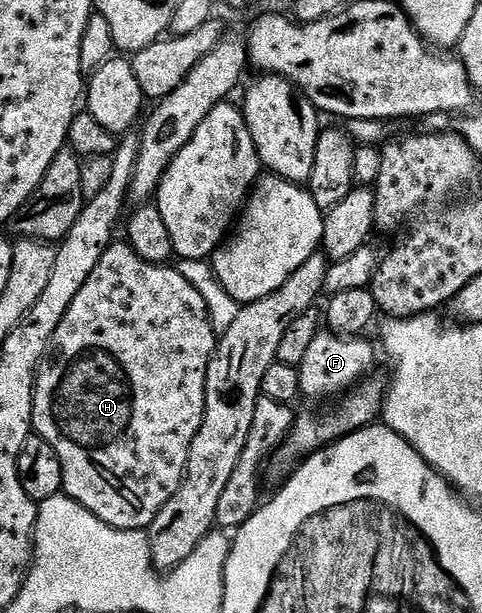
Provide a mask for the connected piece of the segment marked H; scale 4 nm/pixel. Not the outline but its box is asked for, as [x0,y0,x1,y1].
[31,240,217,530]

